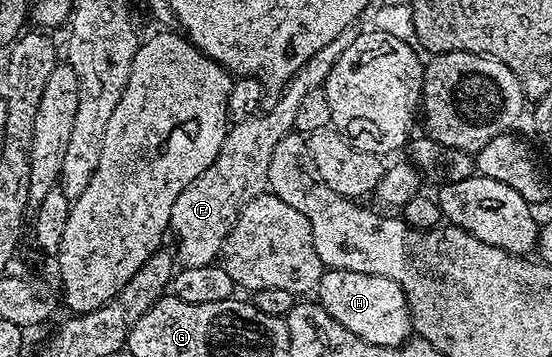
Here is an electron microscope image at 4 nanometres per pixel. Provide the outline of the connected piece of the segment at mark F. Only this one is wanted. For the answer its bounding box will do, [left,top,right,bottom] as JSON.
[170,25,361,268]

